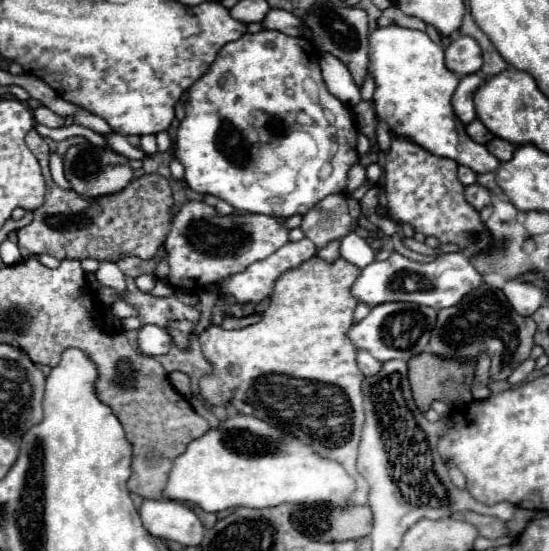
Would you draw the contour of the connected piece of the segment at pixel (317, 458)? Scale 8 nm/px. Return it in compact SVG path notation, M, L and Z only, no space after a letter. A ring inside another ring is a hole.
M233 414L215 430L207 430L201 438L193 440L185 454L181 454L171 468L169 482L165 488L167 498L187 500L205 512L221 512L227 508L269 508L283 502L289 504L321 504L329 502L337 508L351 506L351 496L355 492L355 480L345 472L343 464L337 460L325 458L313 450L313 446L301 442L293 434L259 420L249 414Z

